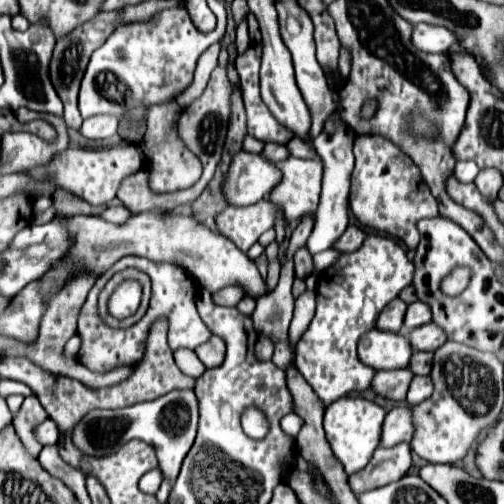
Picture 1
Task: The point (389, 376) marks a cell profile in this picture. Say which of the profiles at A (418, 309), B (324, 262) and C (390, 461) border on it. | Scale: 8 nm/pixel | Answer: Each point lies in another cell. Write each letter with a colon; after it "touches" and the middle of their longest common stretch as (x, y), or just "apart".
A: apart
B: apart
C: apart

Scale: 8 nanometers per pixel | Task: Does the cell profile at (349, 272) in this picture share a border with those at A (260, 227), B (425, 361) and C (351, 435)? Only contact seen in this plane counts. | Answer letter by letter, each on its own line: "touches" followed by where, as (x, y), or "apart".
A: apart
B: apart
C: touches (336, 399)

